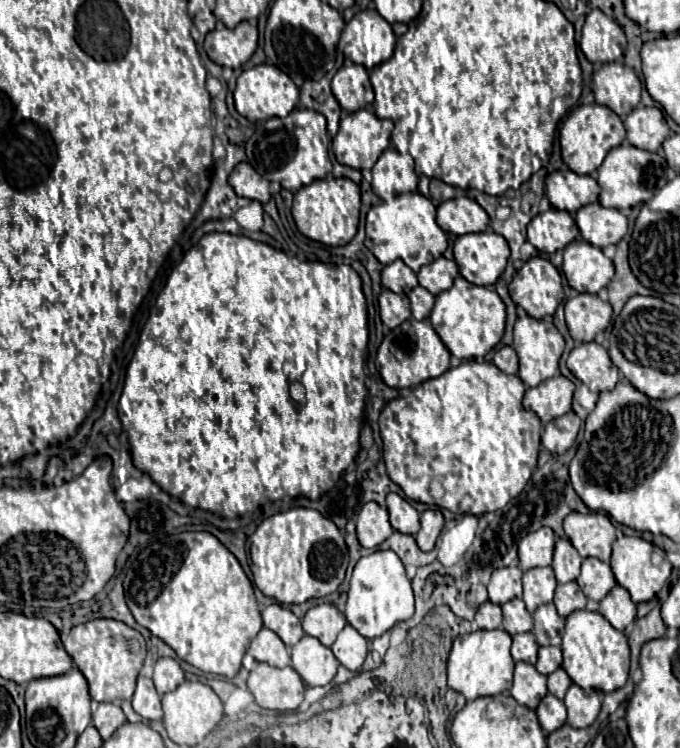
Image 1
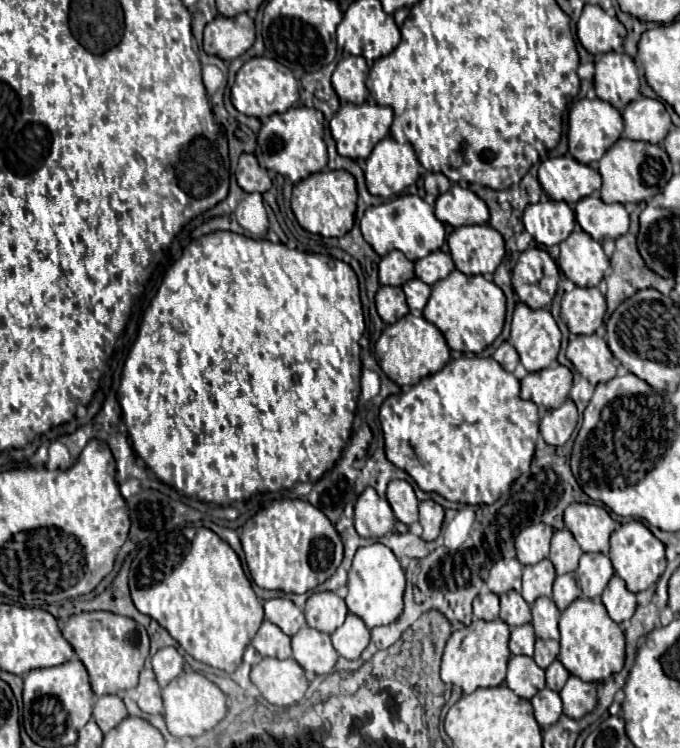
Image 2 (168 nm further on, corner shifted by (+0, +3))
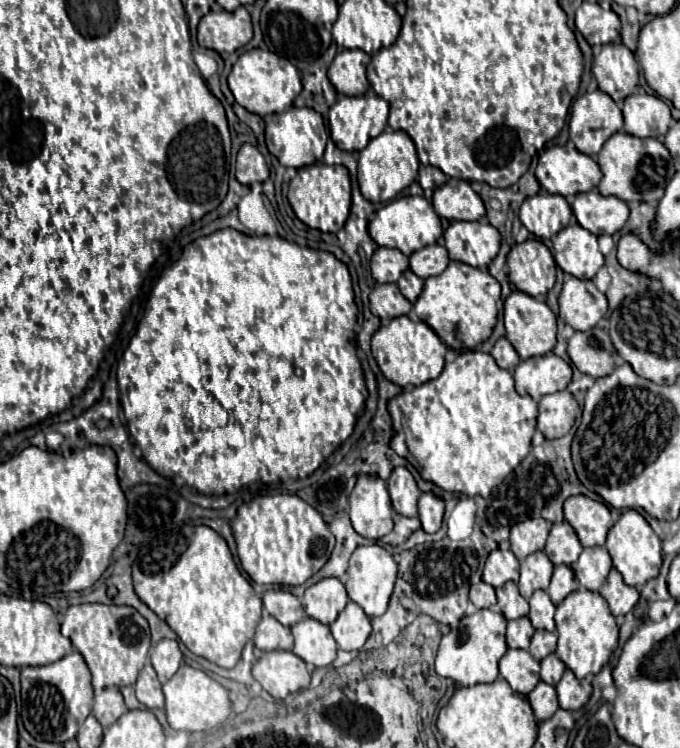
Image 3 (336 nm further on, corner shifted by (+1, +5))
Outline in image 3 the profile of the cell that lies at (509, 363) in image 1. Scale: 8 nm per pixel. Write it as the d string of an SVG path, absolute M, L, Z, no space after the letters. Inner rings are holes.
M499 338L491 350L491 356L495 358L495 362L507 370L507 372L513 372L515 366L519 364L519 354L515 352L515 348L509 344L507 338Z

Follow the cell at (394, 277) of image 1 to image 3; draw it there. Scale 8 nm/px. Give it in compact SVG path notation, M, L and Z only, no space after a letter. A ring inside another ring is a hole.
M379 246L371 256L371 276L379 282L397 282L401 272L409 268L409 258L397 248Z

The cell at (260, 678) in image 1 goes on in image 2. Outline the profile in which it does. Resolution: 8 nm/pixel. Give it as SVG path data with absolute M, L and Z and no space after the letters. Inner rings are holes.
M262 658L262 662L252 666L250 680L256 684L260 694L278 708L300 702L308 688L302 666L292 658Z

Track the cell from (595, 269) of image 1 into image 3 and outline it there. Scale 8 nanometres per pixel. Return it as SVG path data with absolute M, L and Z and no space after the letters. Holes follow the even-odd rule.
M579 224L565 226L553 238L553 256L563 272L581 280L593 278L605 262L597 246L597 236L585 232Z

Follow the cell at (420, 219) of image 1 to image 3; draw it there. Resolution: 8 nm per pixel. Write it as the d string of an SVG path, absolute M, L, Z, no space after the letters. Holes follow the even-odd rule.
M403 196L403 198L391 200L381 210L377 210L375 220L369 222L369 234L373 236L373 240L379 246L399 248L405 256L411 256L413 252L417 252L429 244L435 244L439 240L439 236L443 234L443 228L441 228L441 220L433 212L433 206L429 200L425 200L423 196Z

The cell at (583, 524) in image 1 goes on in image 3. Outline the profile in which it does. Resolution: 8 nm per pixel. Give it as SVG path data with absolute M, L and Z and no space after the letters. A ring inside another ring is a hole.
M583 494L565 500L565 520L575 528L583 546L603 546L605 536L613 526L607 504Z

